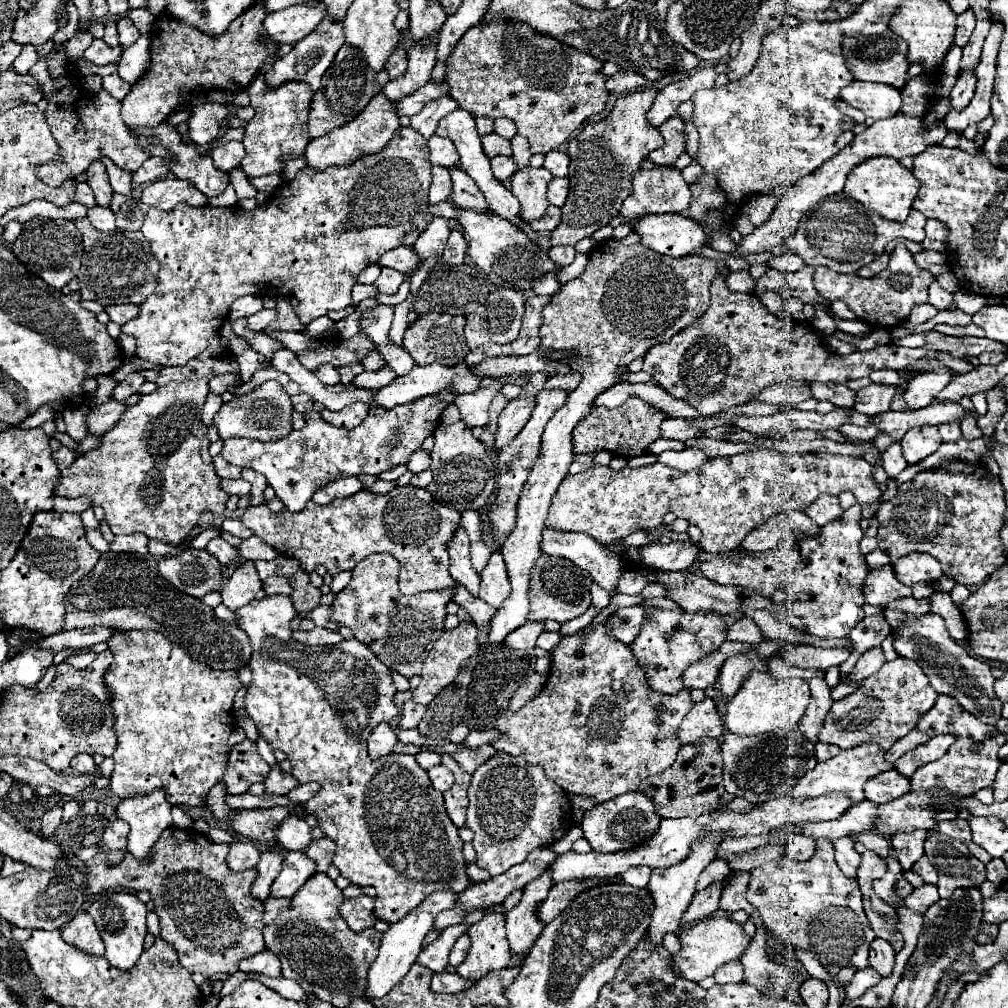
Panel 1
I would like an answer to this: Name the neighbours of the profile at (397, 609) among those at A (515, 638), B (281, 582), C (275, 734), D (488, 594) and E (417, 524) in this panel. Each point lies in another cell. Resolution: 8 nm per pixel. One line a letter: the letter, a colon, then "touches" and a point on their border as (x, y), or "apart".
A: apart
B: apart
C: touches (372, 653)
D: apart
E: touches (398, 576)

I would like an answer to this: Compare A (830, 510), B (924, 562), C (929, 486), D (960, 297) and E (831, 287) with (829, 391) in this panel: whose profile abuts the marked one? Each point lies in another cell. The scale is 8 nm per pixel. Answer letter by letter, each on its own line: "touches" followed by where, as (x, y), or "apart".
A: apart
B: apart
C: apart
D: apart
E: apart

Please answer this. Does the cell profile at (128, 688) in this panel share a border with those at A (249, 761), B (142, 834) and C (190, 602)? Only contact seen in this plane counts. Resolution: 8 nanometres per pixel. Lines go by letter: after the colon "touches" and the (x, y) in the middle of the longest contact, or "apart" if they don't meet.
A: touches (226, 765)
B: touches (149, 793)
C: touches (180, 646)

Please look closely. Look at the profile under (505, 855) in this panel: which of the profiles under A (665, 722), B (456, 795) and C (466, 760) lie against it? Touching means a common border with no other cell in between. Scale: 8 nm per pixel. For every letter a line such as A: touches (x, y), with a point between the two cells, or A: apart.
A: touches (537, 765)
B: touches (467, 799)
C: touches (482, 763)

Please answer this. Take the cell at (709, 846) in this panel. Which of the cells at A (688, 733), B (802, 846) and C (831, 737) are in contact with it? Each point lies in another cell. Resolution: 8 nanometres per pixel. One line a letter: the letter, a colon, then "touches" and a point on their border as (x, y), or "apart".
A: apart
B: apart
C: apart

